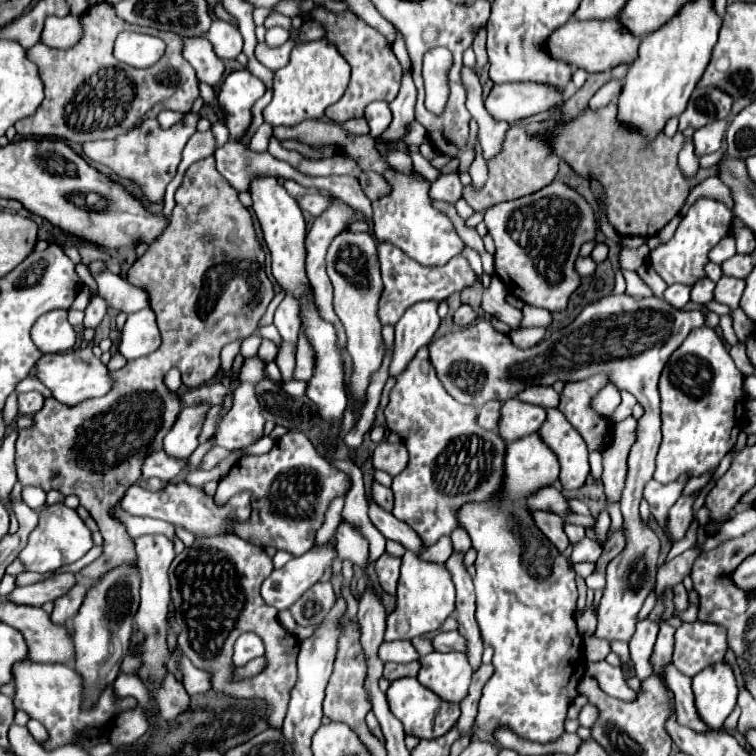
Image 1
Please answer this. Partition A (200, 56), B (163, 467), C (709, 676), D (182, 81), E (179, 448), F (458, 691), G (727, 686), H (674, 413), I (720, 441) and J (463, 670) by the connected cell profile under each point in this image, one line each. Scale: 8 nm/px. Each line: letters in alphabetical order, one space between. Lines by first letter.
A
B
C G
D
E
F J
H I

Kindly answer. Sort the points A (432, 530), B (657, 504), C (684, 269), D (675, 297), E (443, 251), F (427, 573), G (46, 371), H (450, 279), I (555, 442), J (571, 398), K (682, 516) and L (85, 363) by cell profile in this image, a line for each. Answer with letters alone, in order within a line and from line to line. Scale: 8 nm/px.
A
B
C
D
E
F
G L
H
I
J
K

